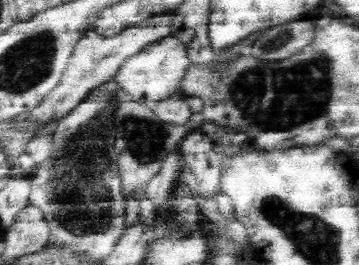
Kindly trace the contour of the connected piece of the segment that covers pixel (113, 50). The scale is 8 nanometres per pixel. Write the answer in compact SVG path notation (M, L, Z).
M134 26L125 28L119 34L103 36L93 30L87 31L75 45L67 68L63 71L59 84L45 97L45 100L34 110L18 116L19 120L57 120L65 118L80 105L95 89L103 87L117 74L119 67L132 56L139 54L146 46L169 37L171 29L165 26Z

